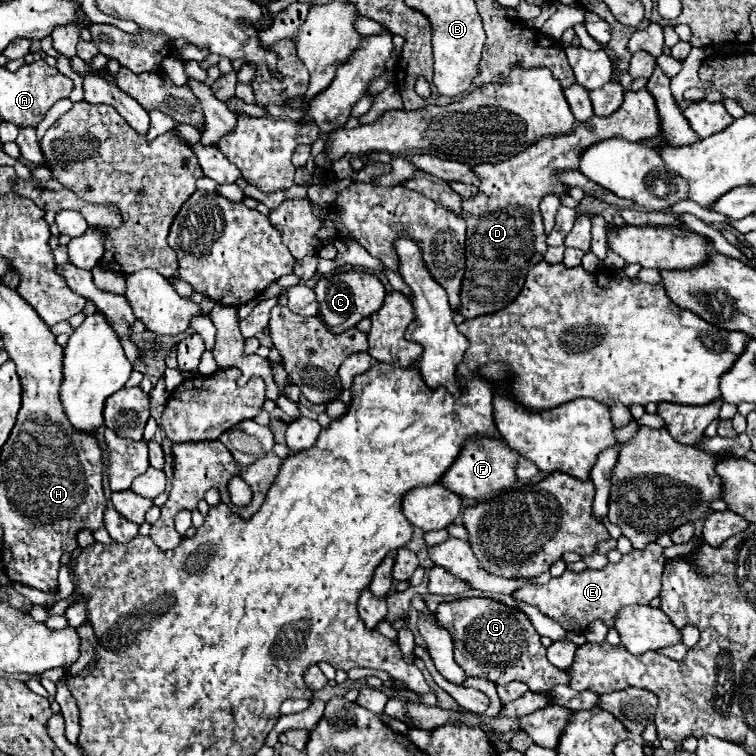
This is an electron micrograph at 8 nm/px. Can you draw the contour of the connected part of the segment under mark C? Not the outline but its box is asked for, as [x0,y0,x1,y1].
[313,269,385,335]

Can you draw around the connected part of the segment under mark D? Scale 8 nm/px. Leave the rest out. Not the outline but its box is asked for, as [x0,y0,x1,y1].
[459,89,659,319]

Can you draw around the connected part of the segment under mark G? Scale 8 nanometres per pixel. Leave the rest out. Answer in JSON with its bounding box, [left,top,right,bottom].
[435,597,569,693]

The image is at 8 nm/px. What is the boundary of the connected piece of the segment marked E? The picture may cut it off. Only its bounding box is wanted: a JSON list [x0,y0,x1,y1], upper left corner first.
[513,543,665,631]

